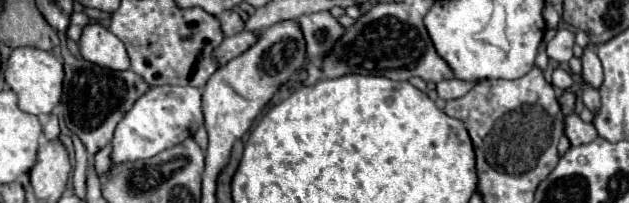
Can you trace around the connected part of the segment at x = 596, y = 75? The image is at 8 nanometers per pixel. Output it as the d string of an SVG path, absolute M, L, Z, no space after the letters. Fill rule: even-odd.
M593 47L585 49L581 61L583 61L583 79L585 79L585 83L599 89L601 83L603 83L603 67L601 67L601 61L595 55Z

